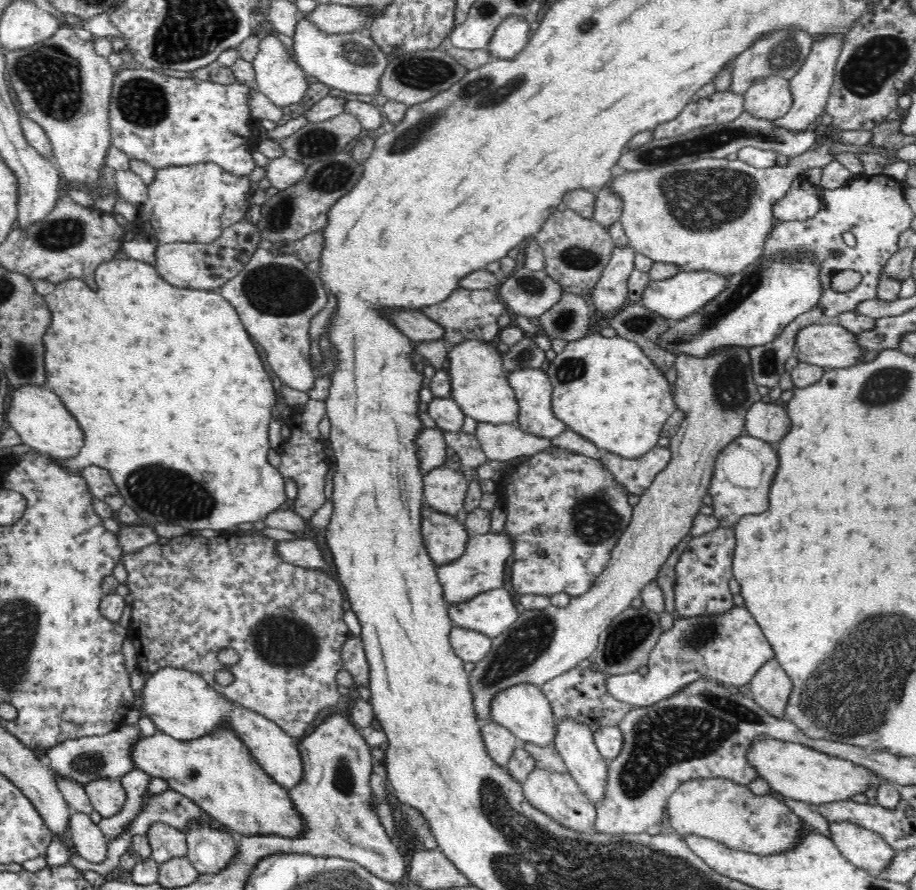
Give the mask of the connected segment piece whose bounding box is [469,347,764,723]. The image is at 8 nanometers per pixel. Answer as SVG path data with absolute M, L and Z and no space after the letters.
M750 347L726 348L724 352L706 356L704 360L685 354L677 356L674 364L674 369L678 374L674 406L679 408L678 412L684 412L686 417L680 429L674 432L674 436L670 436L671 461L662 472L658 473L658 476L655 476L651 486L640 495L638 504L632 506L630 524L623 529L622 536L618 538L618 542L612 548L608 564L599 573L588 592L571 597L570 604L566 608L558 609L551 605L542 609L525 610L520 613L518 620L508 631L502 635L490 637L490 652L482 660L476 662L475 668L469 674L473 707L480 723L492 719L490 698L499 689L514 684L540 686L544 681L552 680L554 676L560 676L562 672L568 672L570 668L580 666L584 659L590 660L592 652L596 650L598 636L608 629L615 616L626 608L632 607L632 600L640 598L642 588L658 576L662 564L672 554L673 548L676 548L676 544L688 534L694 518L700 512L702 499L709 494L718 452L744 433L746 414L750 404L764 399L758 394L758 386L752 375L750 350Z

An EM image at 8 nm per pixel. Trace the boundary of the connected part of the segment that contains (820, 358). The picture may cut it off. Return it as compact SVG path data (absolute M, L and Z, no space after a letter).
M834 320L803 325L794 334L795 354L799 362L824 369L851 368L860 365L867 352L854 342L854 333Z

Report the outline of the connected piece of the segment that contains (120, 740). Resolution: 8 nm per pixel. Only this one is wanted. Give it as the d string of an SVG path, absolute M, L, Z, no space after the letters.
M122 724L116 729L103 733L102 736L82 736L76 740L64 740L60 744L47 749L45 760L51 769L63 778L69 778L80 785L96 776L104 776L120 780L122 774L135 768L134 761L130 759L130 746L138 740L140 729L132 725Z

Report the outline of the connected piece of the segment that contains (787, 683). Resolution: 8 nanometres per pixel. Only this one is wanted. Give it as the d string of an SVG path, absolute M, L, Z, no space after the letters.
M775 659L766 660L762 668L752 676L748 686L749 697L756 701L770 716L784 720L786 702L790 698L793 682Z

